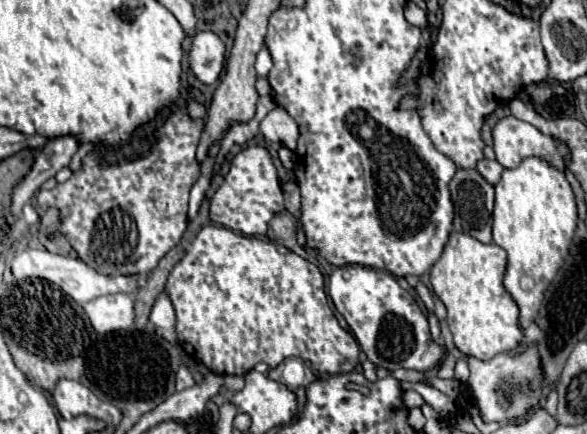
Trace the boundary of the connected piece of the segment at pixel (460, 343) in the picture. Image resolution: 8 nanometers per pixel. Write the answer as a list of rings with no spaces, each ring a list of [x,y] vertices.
[[[450,233],[442,257],[430,271],[434,293],[448,309],[448,327],[454,335],[454,345],[466,357],[492,359],[498,353],[514,351],[522,341],[520,309],[512,295],[504,289],[506,253],[498,245],[484,245],[464,233]]]

